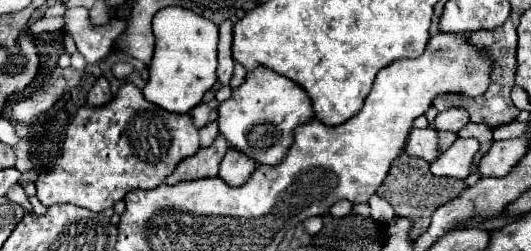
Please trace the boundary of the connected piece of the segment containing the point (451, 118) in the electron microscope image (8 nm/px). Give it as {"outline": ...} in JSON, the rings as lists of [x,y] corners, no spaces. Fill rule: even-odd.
{"outline":[[[448,109],[444,113],[440,113],[436,117],[436,129],[438,131],[452,131],[452,133],[458,133],[470,119],[468,119],[468,111],[466,109]]]}

